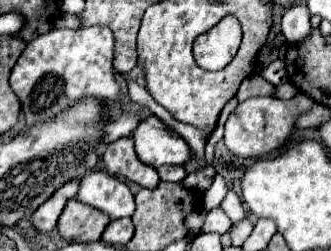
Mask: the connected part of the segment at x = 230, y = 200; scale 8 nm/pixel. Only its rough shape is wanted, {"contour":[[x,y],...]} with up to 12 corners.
{"contour":[[232,190],[220,206],[234,224],[246,218],[242,202]]}

